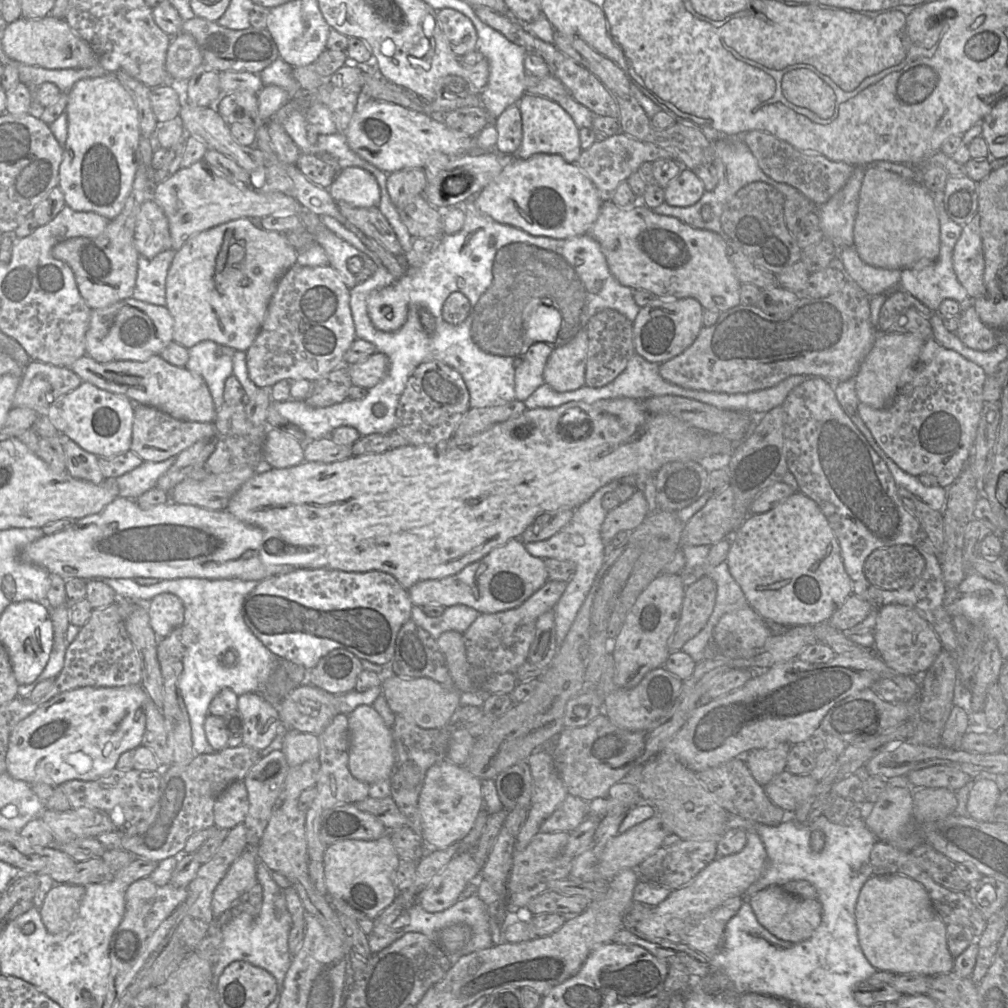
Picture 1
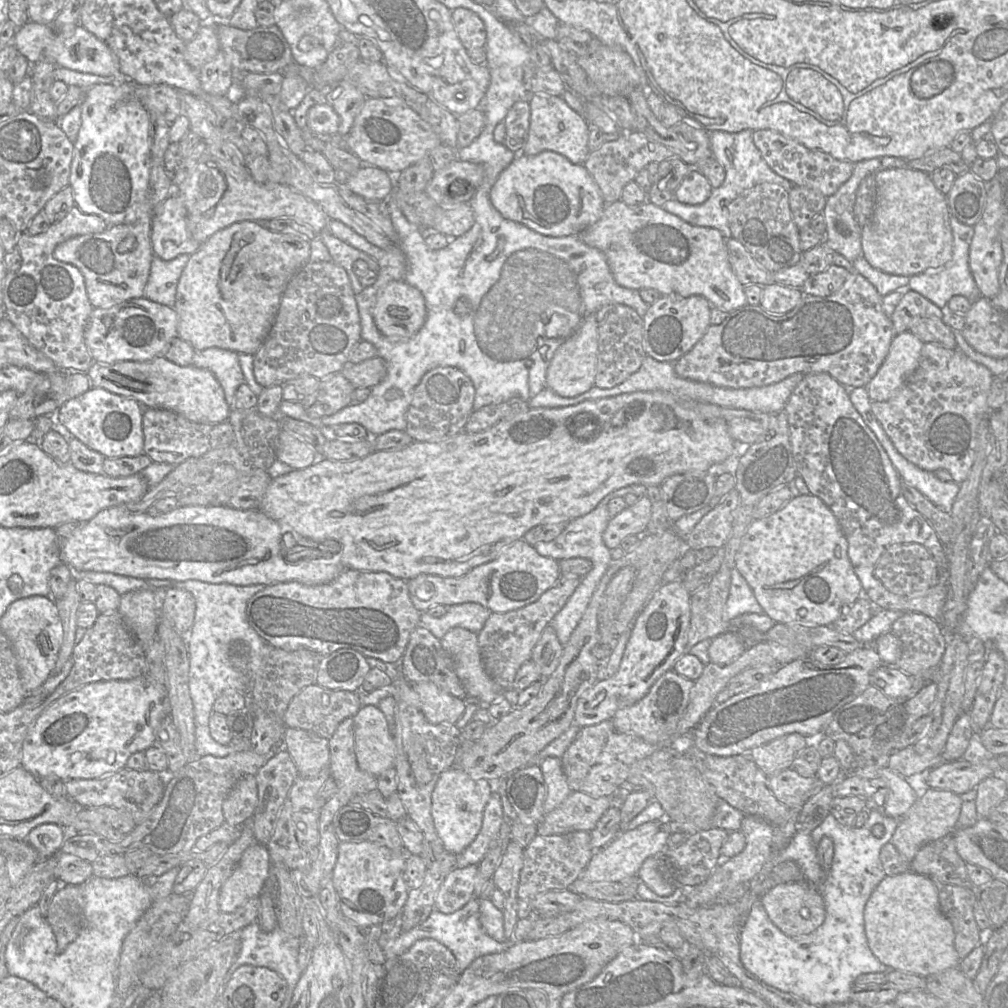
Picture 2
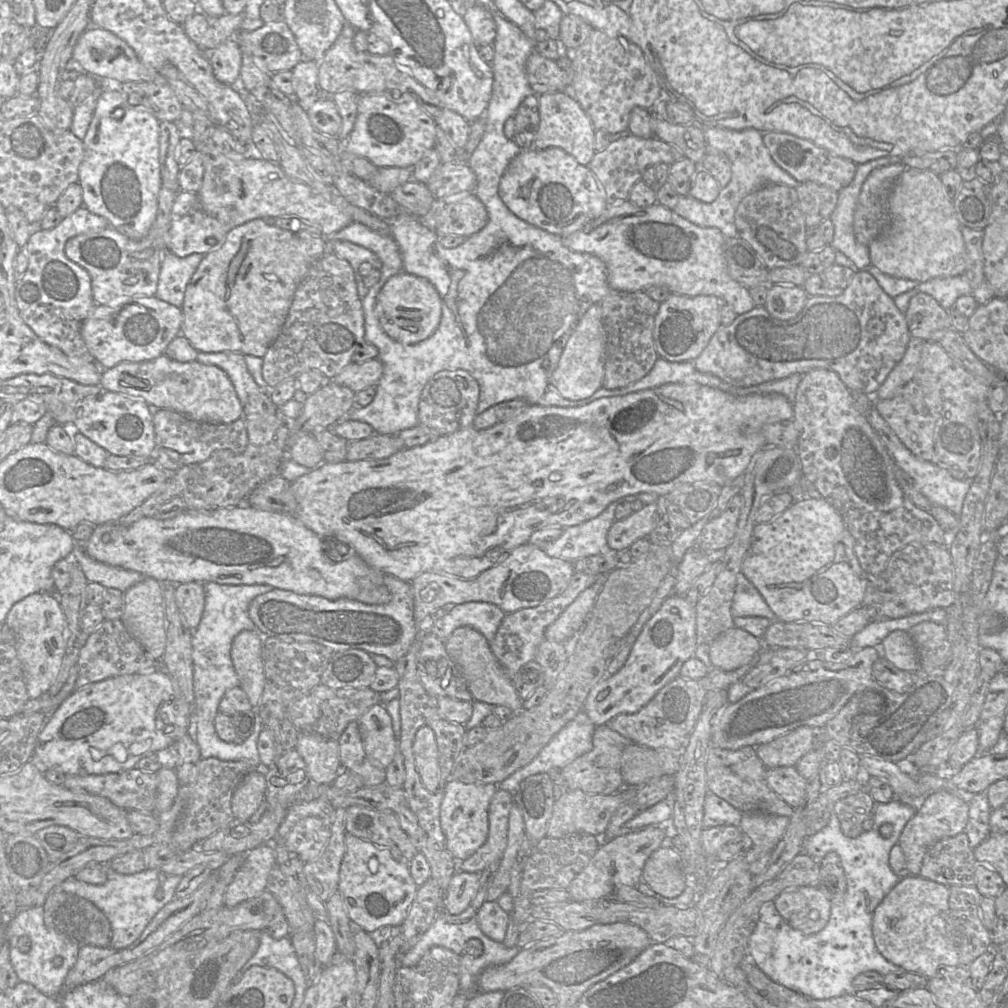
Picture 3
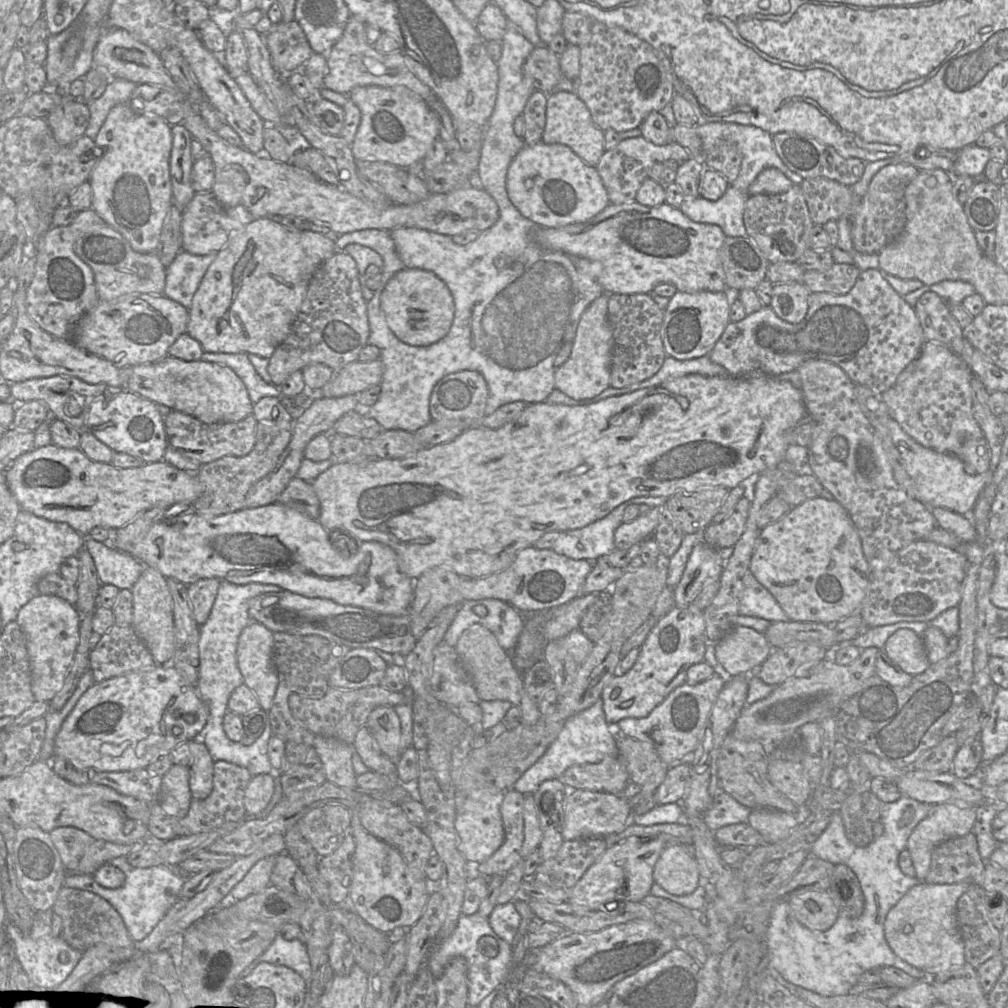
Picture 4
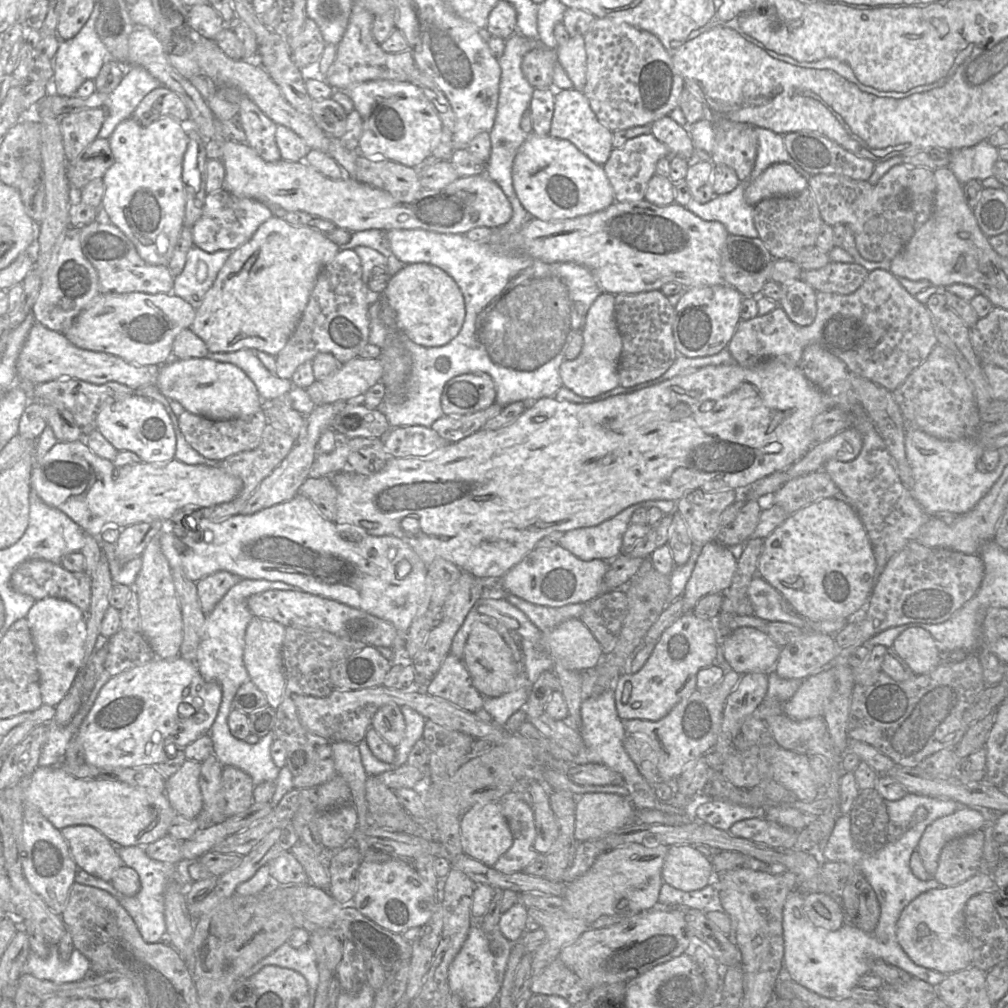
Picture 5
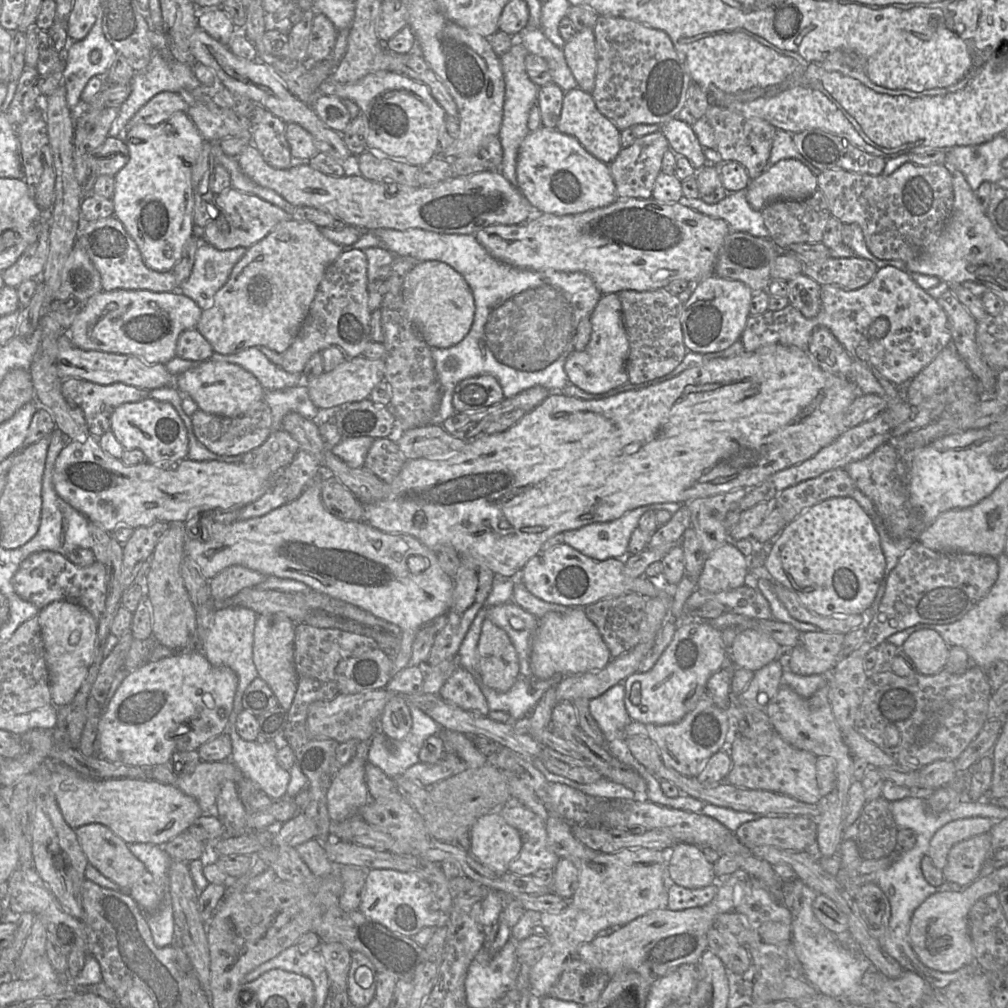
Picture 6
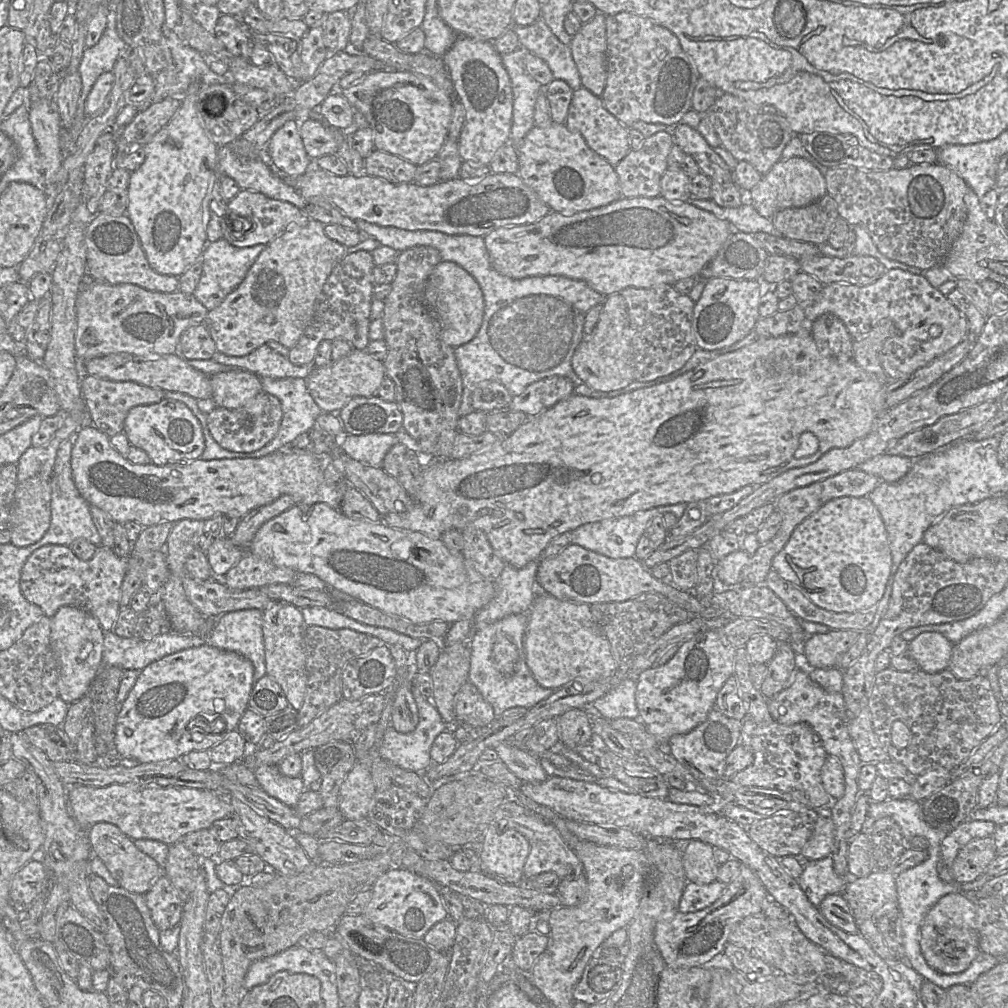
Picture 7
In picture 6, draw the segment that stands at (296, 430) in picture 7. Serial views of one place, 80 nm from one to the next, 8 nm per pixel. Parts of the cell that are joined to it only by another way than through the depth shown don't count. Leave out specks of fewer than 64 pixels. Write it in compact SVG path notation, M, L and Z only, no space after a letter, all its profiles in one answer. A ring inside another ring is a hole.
M306 383L276 391L264 391L264 400L271 409L272 431L281 429L283 417L290 412L321 422L321 411L311 401Z

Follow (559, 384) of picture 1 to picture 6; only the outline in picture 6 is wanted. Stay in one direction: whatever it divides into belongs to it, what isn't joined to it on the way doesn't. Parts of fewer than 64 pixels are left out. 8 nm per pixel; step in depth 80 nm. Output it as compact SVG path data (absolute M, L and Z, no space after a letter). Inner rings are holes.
M603 294L590 315L590 321L592 333L588 345L584 350L573 351L568 356L564 370L573 385L591 394L603 394L628 382L629 340L619 295Z

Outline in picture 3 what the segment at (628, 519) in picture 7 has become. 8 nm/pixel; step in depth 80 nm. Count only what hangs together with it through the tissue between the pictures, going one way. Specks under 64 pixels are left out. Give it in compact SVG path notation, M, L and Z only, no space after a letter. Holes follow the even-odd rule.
M643 492L640 494L633 494L625 496L622 499L619 499L607 506L607 508L597 517L582 522L575 526L570 526L564 528L563 533L559 536L557 540L553 543L547 545L545 548L542 548L543 551L550 557L559 558L566 561L574 562L580 558L593 555L602 555L602 556L612 556L617 557L617 550L611 549L607 543L607 534L616 521L615 518L615 509L621 501L632 502L635 500L640 500L643 504L655 503L660 495L651 492Z

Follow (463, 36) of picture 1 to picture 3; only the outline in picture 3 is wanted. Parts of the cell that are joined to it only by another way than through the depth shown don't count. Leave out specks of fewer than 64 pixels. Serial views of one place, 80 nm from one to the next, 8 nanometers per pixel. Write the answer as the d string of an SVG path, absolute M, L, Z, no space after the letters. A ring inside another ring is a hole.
M472 5L464 9L462 16L478 46L493 44L496 24L493 13L487 7Z

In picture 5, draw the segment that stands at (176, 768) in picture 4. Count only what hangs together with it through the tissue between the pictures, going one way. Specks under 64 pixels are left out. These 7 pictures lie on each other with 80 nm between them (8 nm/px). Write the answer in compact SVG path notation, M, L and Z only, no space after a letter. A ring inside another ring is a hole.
M186 761L166 780L165 795L176 813L194 819L203 809L203 797L199 786L201 762Z

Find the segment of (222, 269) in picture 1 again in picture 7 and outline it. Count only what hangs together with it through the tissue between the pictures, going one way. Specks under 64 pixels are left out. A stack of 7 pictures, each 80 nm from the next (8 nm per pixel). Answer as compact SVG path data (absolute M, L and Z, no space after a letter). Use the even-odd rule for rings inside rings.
M309 220L304 226L293 226L287 229L284 233L266 245L265 249L259 254L255 262L248 270L244 280L224 298L221 304L216 308L208 311L203 324L208 328L209 333L215 342L217 352L228 356L241 357L248 355L269 341L276 341L288 349L291 349L296 345L301 335L312 320L323 285L325 284L327 278L329 277L336 264L341 261L345 255L348 254L346 246L338 243L335 240L332 240L325 234L324 226L325 225L321 222L316 220Z

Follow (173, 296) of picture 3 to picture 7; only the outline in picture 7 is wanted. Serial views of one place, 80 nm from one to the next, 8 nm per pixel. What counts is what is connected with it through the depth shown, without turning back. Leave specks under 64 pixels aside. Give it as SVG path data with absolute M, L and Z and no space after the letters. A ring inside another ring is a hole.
M225 239L208 242L201 255L203 270L193 296L208 310L219 306L224 298L244 280L248 270L265 247L265 244L236 247Z

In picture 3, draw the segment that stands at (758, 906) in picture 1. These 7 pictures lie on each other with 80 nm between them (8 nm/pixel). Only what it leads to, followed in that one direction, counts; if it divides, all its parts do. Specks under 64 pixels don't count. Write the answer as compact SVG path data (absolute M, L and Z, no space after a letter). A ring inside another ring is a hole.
M818 887L785 890L773 902L785 922L804 934L818 933L830 918L831 901Z

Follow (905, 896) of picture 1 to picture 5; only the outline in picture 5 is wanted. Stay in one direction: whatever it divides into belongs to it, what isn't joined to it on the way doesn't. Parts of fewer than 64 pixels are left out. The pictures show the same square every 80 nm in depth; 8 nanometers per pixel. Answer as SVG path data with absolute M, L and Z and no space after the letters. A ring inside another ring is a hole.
M978 873L957 886L941 886L920 894L903 909L896 923L897 940L904 952L915 964L944 974L970 967L972 960L964 922L965 906L972 896L995 889L990 873Z

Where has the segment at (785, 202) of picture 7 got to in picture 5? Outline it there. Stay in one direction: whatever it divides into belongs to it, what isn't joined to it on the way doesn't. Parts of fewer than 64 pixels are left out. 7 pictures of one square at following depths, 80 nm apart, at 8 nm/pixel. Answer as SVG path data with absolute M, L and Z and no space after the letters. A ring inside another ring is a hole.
M776 163L765 169L747 185L745 201L754 206L770 197L792 196L808 187L808 180L787 163Z

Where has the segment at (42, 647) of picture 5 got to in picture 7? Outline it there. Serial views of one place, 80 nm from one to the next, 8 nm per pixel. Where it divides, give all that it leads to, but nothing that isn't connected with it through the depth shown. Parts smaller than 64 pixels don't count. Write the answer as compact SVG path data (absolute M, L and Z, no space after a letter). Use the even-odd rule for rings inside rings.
M64 606L51 618L51 645L59 664L59 698L66 703L86 695L103 667L104 635L97 619L82 608Z

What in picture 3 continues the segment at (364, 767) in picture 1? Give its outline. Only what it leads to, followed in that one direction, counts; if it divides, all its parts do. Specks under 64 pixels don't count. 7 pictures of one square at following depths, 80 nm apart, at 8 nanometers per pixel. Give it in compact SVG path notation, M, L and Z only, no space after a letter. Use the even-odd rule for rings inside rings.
M381 703L373 705L357 721L369 761L386 769L398 752L392 718Z

